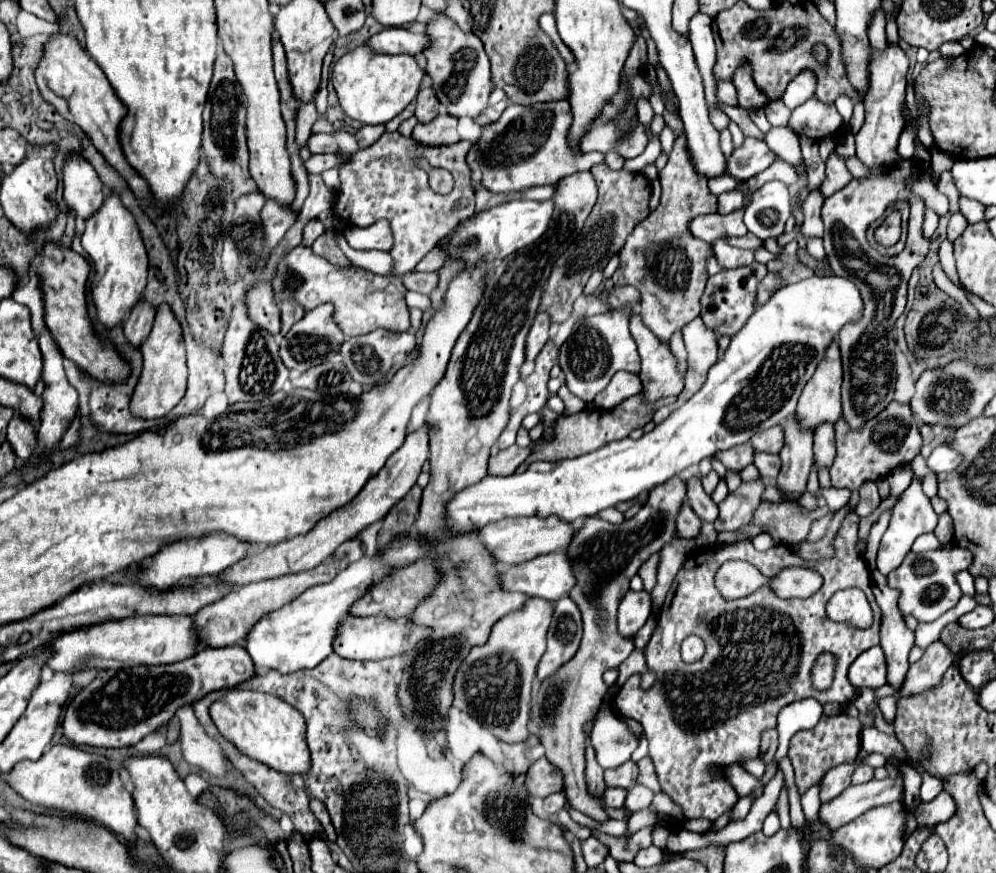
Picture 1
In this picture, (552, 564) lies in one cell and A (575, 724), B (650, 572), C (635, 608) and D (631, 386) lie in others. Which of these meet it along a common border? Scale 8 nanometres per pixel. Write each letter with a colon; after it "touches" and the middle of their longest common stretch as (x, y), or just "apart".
A: touches (571, 570)
B: apart
C: apart
D: apart

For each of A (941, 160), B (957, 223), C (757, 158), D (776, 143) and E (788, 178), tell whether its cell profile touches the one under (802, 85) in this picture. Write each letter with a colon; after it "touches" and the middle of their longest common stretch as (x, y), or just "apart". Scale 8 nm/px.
A: apart
B: apart
C: apart
D: apart
E: apart

